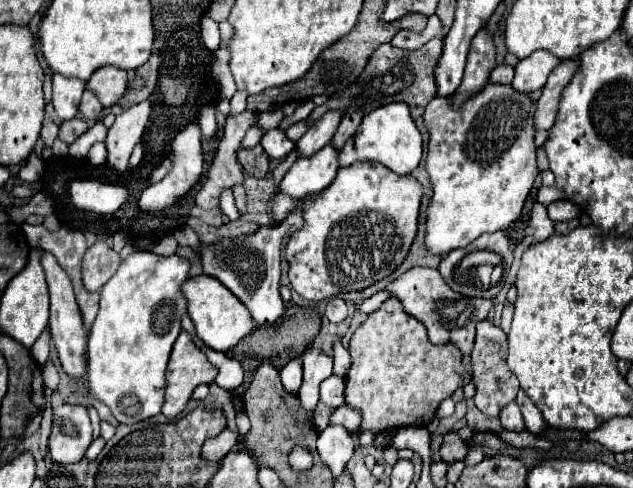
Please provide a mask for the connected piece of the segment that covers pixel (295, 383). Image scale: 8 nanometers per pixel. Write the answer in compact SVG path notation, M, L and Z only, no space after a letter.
M295 358L291 360L283 370L281 370L281 382L285 386L287 392L295 394L301 386L301 380L303 380L303 366L301 366L301 358Z

